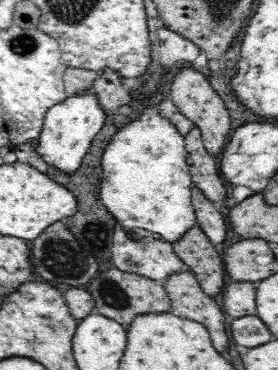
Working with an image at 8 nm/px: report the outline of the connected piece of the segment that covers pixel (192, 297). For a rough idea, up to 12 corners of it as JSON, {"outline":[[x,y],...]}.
{"outline":[[190,270],[164,282],[171,313],[204,324],[228,350],[224,312]]}

